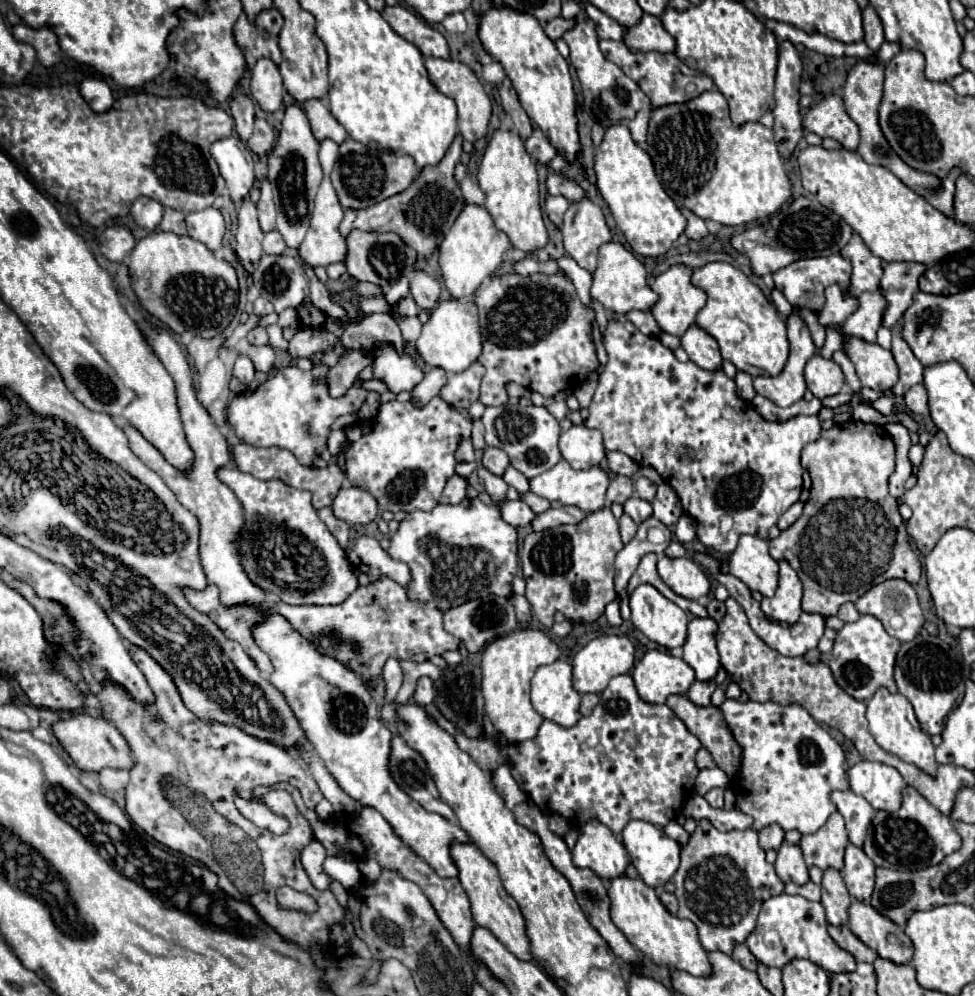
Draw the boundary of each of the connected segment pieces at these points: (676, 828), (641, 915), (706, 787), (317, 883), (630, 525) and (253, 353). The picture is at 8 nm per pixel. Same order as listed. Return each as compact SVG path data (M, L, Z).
M670 821L666 827L664 827L664 833L668 833L668 837L672 837L676 843L680 843L682 847L688 843L688 833L684 831L684 827L682 825L678 825L676 821Z
M626 875L612 879L608 889L612 901L612 921L626 935L626 939L640 949L656 965L666 965L668 969L686 971L696 977L708 977L712 965L708 953L700 945L698 929L688 919L678 919L666 911L666 907L656 897L656 891L648 887L640 877L628 879Z
M714 767L714 769L702 769L700 775L698 775L698 779L696 779L696 791L700 795L706 795L714 787L726 789L728 783L730 783L728 775L722 769L718 769L718 767Z
M312 841L304 851L302 851L302 865L304 865L304 869L306 869L306 873L308 873L308 877L310 877L310 881L312 881L312 885L316 887L316 889L328 889L328 885L330 885L330 879L328 879L328 875L324 873L324 869L322 869L322 863L324 863L324 859L326 859L326 849L318 843L318 841Z
M624 513L620 519L618 519L618 523L620 523L620 533L622 533L622 541L624 543L628 543L634 535L636 535L636 529L638 529L638 525Z
M250 345L250 349L248 349L246 355L252 359L256 371L262 371L262 373L270 371L270 367L272 367L274 361L276 361L276 353L274 353L274 349L272 349L270 345L264 345L264 347Z

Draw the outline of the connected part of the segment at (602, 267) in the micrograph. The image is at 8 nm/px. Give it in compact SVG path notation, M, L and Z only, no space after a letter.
M606 243L598 251L598 269L592 279L592 299L600 301L604 309L624 315L634 309L638 311L650 311L652 305L658 301L658 295L648 287L646 281L646 269L644 265L628 251L622 243Z

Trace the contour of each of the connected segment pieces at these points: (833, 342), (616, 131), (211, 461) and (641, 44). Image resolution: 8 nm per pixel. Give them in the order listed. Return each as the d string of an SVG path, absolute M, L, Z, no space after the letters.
M839 325L826 327L826 339L823 347L820 349L820 354L831 359L832 354L842 349L842 327Z
M624 125L606 129L606 135L596 149L594 169L598 175L598 189L632 251L646 257L664 255L684 233L686 219L660 185L648 153L634 143L630 131Z
M154 329L154 333L146 335L146 339L152 345L158 359L168 369L168 373L172 375L174 383L176 383L180 417L182 417L182 423L184 423L186 439L188 439L194 455L196 455L196 461L194 461L194 467L192 467L190 475L180 473L132 425L126 425L124 433L130 441L130 449L134 451L134 455L142 463L146 463L154 473L158 473L162 477L162 481L172 489L176 499L194 517L198 517L198 521L200 521L200 561L202 561L202 569L204 569L208 581L214 583L220 589L220 603L224 607L248 605L248 607L260 609L266 603L268 593L264 593L264 589L260 589L258 585L254 585L250 581L250 577L246 575L246 571L242 567L242 561L240 561L240 531L244 527L244 509L242 509L238 497L234 495L234 491L228 485L224 485L216 475L216 471L220 467L226 467L226 465L232 463L228 441L224 439L224 435L220 433L216 423L210 419L210 415L196 401L194 387L192 387L192 371L188 367L186 355L182 353L182 347L174 341L174 337L166 331L162 331L162 329Z
M644 13L642 19L626 27L624 39L622 39L630 51L640 53L640 51L658 51L658 53L670 53L676 47L676 41L672 35L662 27L660 19L654 15Z

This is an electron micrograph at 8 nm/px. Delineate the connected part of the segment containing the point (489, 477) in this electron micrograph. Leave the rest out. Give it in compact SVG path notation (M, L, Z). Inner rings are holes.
M478 467L478 481L484 485L484 489L486 489L486 493L490 495L492 503L502 503L502 501L506 501L508 485L502 481L502 477L492 475L492 473L486 471L484 467Z

